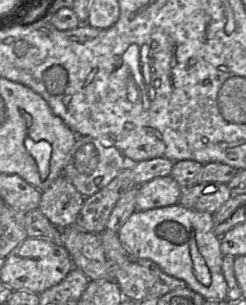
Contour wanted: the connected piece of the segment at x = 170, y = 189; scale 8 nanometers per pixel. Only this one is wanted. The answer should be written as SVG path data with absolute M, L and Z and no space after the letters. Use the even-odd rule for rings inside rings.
M169 175L156 177L138 188L136 211L147 211L178 204L184 190Z

